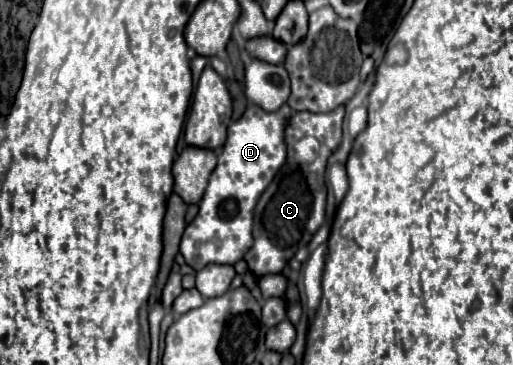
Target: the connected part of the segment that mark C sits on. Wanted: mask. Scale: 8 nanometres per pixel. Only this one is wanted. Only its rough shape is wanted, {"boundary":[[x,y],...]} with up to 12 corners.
{"boundary":[[280,171],[254,211],[252,275],[282,273],[324,223],[326,191]]}

